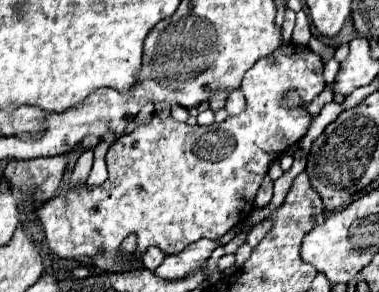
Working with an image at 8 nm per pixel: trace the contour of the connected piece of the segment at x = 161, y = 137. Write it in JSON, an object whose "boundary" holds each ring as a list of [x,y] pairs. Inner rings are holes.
{"boundary":[[[290,42],[290,44],[282,46],[280,50],[276,50],[270,58],[258,60],[258,62],[254,64],[254,68],[250,68],[250,70],[246,72],[246,76],[244,76],[244,80],[242,80],[242,88],[240,88],[240,90],[244,92],[244,96],[246,96],[246,110],[244,110],[242,114],[230,116],[230,118],[226,118],[222,124],[214,124],[214,126],[188,126],[186,122],[178,122],[178,120],[174,120],[172,116],[166,118],[166,120],[160,120],[156,114],[152,114],[152,118],[150,118],[148,122],[138,124],[134,130],[130,130],[128,134],[120,136],[120,138],[110,146],[110,150],[108,150],[108,154],[106,154],[108,180],[106,180],[100,188],[86,190],[86,186],[82,186],[80,190],[66,190],[64,196],[56,196],[56,198],[46,200],[46,202],[36,200],[36,204],[38,204],[38,218],[40,218],[42,226],[44,226],[44,232],[46,232],[46,240],[48,240],[50,250],[52,250],[54,254],[58,254],[60,258],[76,258],[76,256],[88,254],[88,256],[92,256],[92,258],[96,260],[96,266],[106,272],[106,270],[120,270],[120,268],[122,268],[122,264],[120,264],[120,258],[122,258],[122,256],[118,254],[118,246],[120,246],[122,240],[124,240],[126,236],[130,236],[130,234],[136,234],[136,236],[138,236],[138,252],[136,252],[138,256],[144,254],[144,250],[146,250],[148,246],[158,246],[164,254],[178,254],[178,252],[182,252],[188,244],[192,244],[192,242],[196,242],[196,240],[200,240],[200,238],[220,240],[228,230],[232,230],[236,224],[240,224],[240,222],[244,222],[244,220],[248,218],[248,214],[254,210],[256,192],[258,192],[258,188],[260,188],[260,184],[262,184],[262,178],[266,176],[270,164],[272,164],[274,160],[278,160],[290,146],[298,144],[300,138],[306,134],[306,130],[308,130],[308,126],[310,126],[312,116],[308,114],[306,108],[292,108],[292,110],[288,110],[288,108],[282,108],[282,106],[280,106],[280,100],[284,98],[284,94],[286,94],[290,88],[296,88],[296,92],[300,94],[300,98],[302,98],[306,104],[310,104],[310,102],[324,90],[324,86],[326,86],[324,76],[322,76],[322,70],[324,70],[324,62],[322,62],[322,58],[320,58],[318,54],[314,54],[308,46],[298,46],[298,44],[292,44],[292,42]]]}

